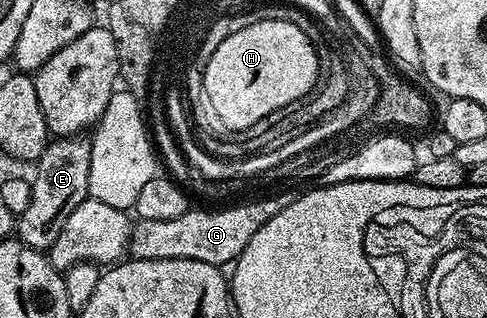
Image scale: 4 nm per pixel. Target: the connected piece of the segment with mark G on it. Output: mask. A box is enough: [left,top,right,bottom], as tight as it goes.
[130,193,290,268]

